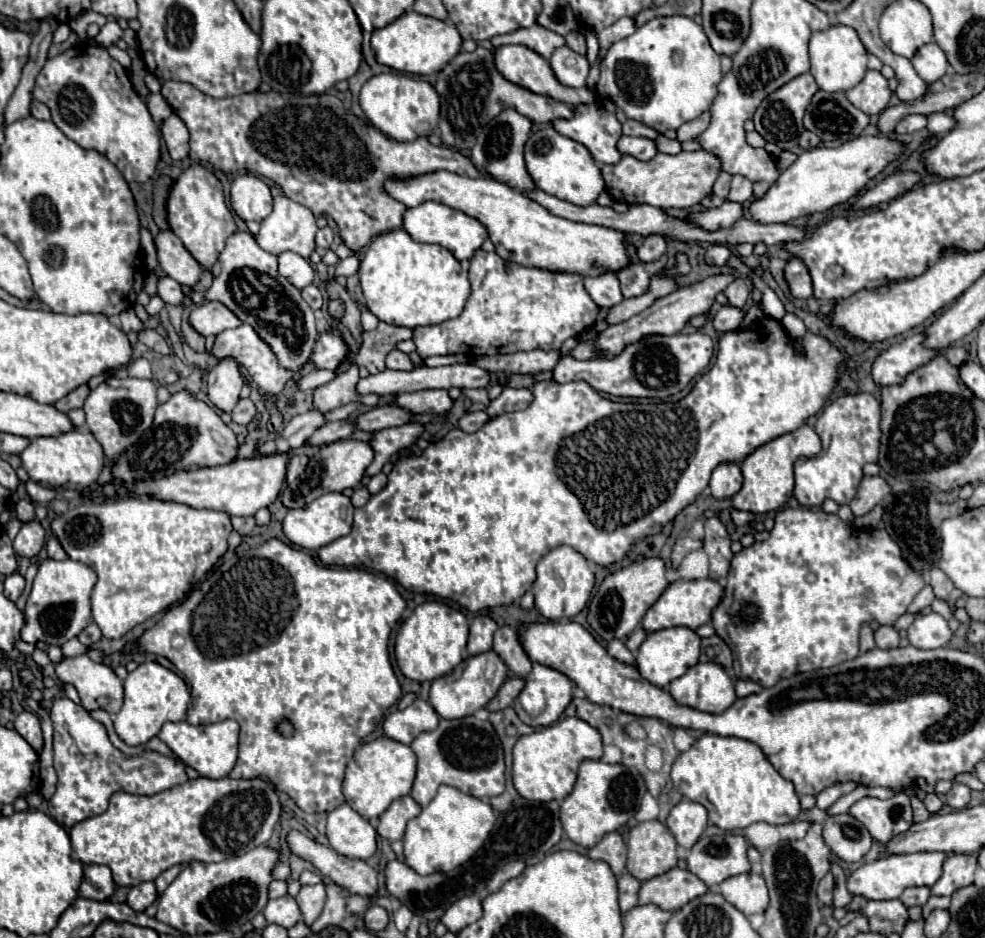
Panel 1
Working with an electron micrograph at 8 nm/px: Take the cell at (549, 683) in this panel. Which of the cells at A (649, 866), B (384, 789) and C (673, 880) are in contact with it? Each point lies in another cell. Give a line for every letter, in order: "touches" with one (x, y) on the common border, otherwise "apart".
A: apart
B: apart
C: apart

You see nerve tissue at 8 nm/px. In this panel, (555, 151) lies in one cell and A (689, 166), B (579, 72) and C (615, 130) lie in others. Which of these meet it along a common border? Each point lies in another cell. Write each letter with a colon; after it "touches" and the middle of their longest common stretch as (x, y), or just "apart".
A: touches (602, 177)
B: apart
C: touches (576, 141)

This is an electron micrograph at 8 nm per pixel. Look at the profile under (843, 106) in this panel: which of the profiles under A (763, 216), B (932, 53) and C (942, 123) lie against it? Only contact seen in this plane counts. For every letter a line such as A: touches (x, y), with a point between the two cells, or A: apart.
A: touches (843, 142)
B: apart
C: apart

